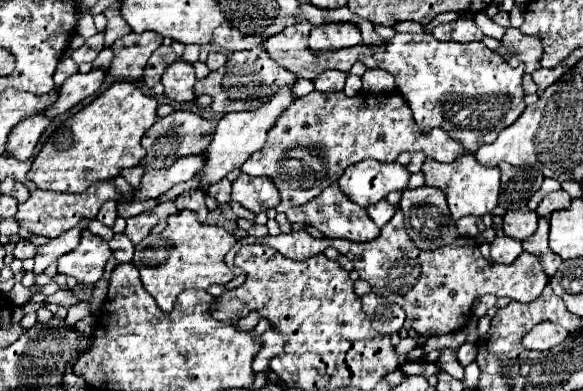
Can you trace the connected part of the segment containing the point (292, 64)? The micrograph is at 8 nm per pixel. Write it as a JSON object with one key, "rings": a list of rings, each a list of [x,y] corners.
{"rings":[[[308,21],[294,23],[292,27],[286,27],[282,33],[272,35],[270,39],[266,39],[264,47],[266,47],[268,55],[278,65],[282,65],[284,69],[288,69],[288,71],[292,71],[292,73],[296,73],[298,77],[304,77],[304,79],[316,79],[318,75],[322,75],[328,69],[338,69],[338,71],[350,73],[352,65],[358,61],[358,55],[368,51],[366,45],[356,45],[356,47],[348,47],[348,49],[340,49],[340,51],[326,51],[326,53],[310,51],[310,47],[308,47],[308,33],[310,33],[310,29],[312,29],[312,25]]]}

